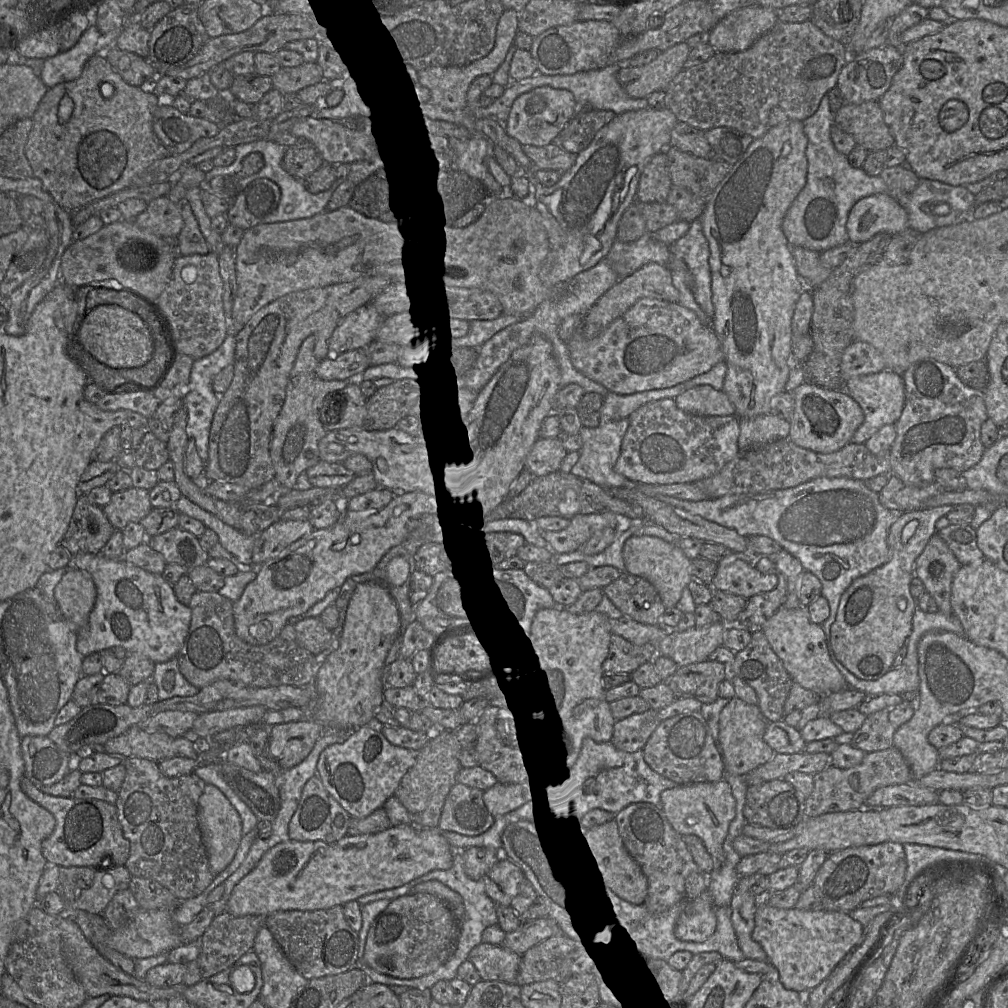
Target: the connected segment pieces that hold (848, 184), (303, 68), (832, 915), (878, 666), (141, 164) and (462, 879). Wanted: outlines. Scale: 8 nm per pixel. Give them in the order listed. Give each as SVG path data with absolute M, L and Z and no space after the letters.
M825 95L817 111L803 120L808 138L807 182L788 210L783 232L791 247L804 247L819 253L841 246L849 241L846 230L848 215L855 203L866 196L889 193L880 175L870 176L863 168L852 166L847 155L840 153L831 139L831 127L835 124L828 96Z
M305 62L296 67L282 67L271 78L273 88L283 95L298 93L307 86L325 80L323 69L317 62Z
M765 896L758 901L752 938L762 946L767 954L768 961L777 969L780 982L784 988L800 992L818 986L848 953L863 942L864 927L852 919L849 913L827 910L805 911L796 907L790 909L776 908L767 904Z
M957 505L903 512L892 524L888 534L890 559L870 573L855 579L840 599L837 615L830 629L830 642L836 658L856 677L877 680L892 669L898 651L912 632L912 620L917 601L910 593L910 583L915 575L915 562L928 541L936 534L936 524Z
M104 53L92 56L86 62L81 75L77 79L69 82L62 82L48 88L32 116L33 124L25 145L25 155L31 165L33 175L41 180L43 186L50 193L55 202L69 212L75 212L95 200L104 198L114 192L129 187L133 180L153 162L167 155L166 148L153 130L154 111L160 103L162 103L162 99L149 87L132 86L126 83L121 75L112 68Z
M462 851L454 852L453 865L447 870L433 870L399 887L388 889L388 890L381 890L378 892L373 892L371 894L366 894L364 896L361 896L357 899L357 901L361 904L361 906L363 906L369 902L373 902L376 900L381 900L381 899L393 900L395 898L398 898L400 896L410 893L413 886L427 880L437 880L443 883L453 891L460 894L463 899L463 903L465 906L465 914L464 914L464 920L461 924L460 936L458 938L456 950L454 951L453 955L443 965L438 967L435 971L417 978L402 979L402 978L397 978L387 974L380 973L377 970L374 970L372 972L372 970L367 966L365 962L360 961L360 968L367 975L368 980L371 981L371 983L381 983L387 986L404 985L412 988L418 988L418 989L430 989L435 983L437 983L440 980L451 981L457 977L458 968L464 961L468 959L470 951L475 946L477 946L482 942L483 931L487 927L498 923L497 904L486 893L485 885L482 879L475 880L470 878L466 874L464 869L464 858L463 858Z

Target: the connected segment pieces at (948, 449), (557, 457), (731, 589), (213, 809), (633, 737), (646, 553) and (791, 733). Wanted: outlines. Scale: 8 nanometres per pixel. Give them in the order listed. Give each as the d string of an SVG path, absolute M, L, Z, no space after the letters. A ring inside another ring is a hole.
M934 359L914 362L903 374L905 404L896 422L896 438L890 449L890 474L910 486L925 486L935 480L935 472L941 468L955 469L961 473L975 466L982 458L984 446L981 441L981 426L989 418L984 401L984 391L965 385L956 369Z
M539 437L527 455L525 469L534 477L546 476L560 469L566 454L560 437Z
M732 553L717 563L717 573L712 588L749 599L760 593L773 590L778 583L775 574L762 573Z
M206 784L198 801L198 824L211 872L216 876L232 862L240 845L243 837L241 817L219 788Z
M649 709L615 721L610 742L623 752L642 750L647 740L659 724L657 711Z
M648 535L630 537L623 547L623 559L627 573L648 580L658 591L666 608L677 605L683 590L693 579L692 560L677 544L669 543L658 537Z
M784 720L769 722L764 733L765 742L780 754L795 754L805 750L806 742L801 732Z

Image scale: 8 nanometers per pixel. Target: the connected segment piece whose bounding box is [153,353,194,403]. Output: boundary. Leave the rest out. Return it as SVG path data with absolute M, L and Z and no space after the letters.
M177 354L164 382L153 392L160 403L172 397L181 399L185 397L193 363L194 360L190 356Z

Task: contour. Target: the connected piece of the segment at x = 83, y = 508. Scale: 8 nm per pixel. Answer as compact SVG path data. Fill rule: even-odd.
M80 494L60 545L71 556L79 553L100 554L114 531L103 508L92 504L86 495Z

